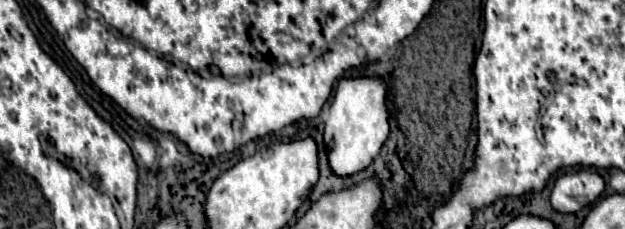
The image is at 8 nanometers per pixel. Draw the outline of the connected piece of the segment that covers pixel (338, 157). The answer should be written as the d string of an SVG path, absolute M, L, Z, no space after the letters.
M342 78L338 82L336 96L330 104L328 120L324 126L330 170L340 178L348 178L352 174L362 172L378 156L386 138L388 138L388 108L384 82L376 78Z

